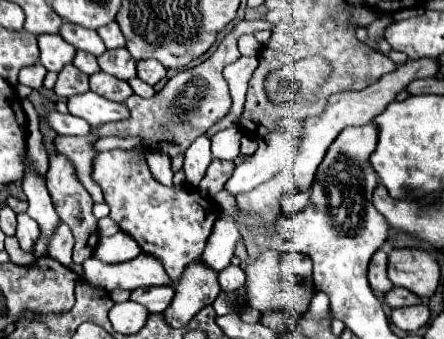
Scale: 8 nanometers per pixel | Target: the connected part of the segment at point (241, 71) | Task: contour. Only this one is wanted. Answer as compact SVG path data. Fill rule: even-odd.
M241 57L239 61L227 65L223 69L223 77L227 81L229 93L232 99L231 111L227 115L227 119L219 121L204 134L211 139L216 133L227 129L232 126L236 126L241 115L241 107L245 103L245 97L247 92L247 81L251 79L253 71L257 67L257 57Z

